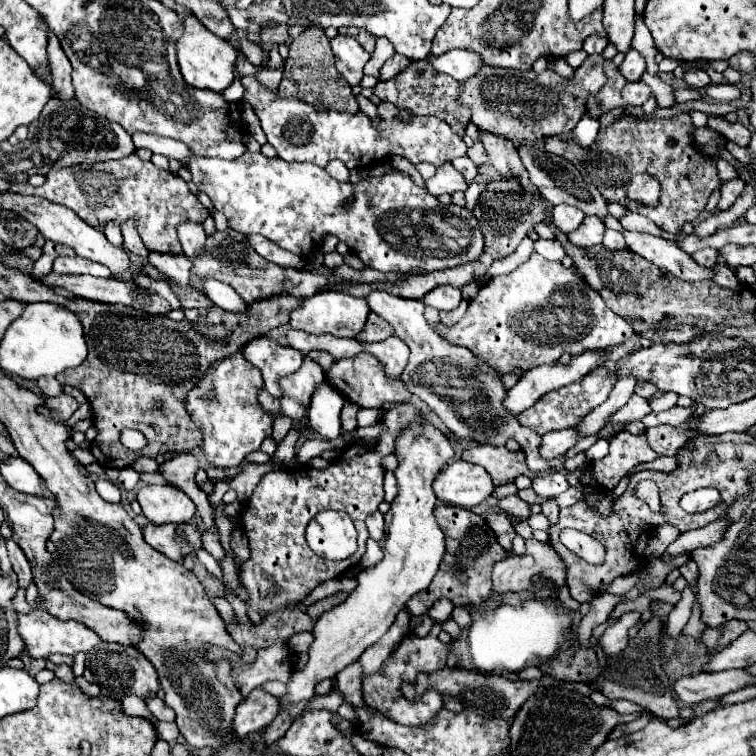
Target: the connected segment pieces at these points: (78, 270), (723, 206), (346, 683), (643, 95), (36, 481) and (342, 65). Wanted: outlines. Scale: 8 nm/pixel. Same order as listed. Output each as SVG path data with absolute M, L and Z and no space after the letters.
M61 256L53 262L53 272L57 274L91 274L91 276L101 276L101 278L109 278L111 272L97 262L91 262L87 258L79 258L79 256Z
M735 178L735 180L725 182L725 184L721 186L721 202L719 202L719 210L729 210L729 208L735 204L735 200L743 194L745 186L747 186L747 184L745 184L741 178Z
M357 662L349 664L347 668L343 668L343 672L339 672L339 676L335 678L335 690L343 696L343 702L357 708L371 708L361 694L361 672Z
M639 80L639 82L627 82L623 88L623 100L627 106L643 106L647 100L651 98L651 90L649 86Z
M7 458L7 460L3 460L1 474L3 474L5 482L17 492L27 492L27 494L33 494L33 496L43 494L41 478L31 468L31 464L25 462L23 458Z
M335 36L331 40L331 48L335 54L337 72L349 82L349 86L359 86L363 78L363 66L371 58L369 52L351 36Z

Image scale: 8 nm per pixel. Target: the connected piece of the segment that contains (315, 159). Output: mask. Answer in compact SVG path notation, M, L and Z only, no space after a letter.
M243 76L241 78L243 86L245 86L245 94L243 98L253 106L261 128L267 136L267 142L277 150L277 156L287 160L287 162L313 162L317 166L327 166L329 160L337 158L341 160L347 168L357 168L365 162L365 166L371 164L371 160L387 160L389 154L399 154L409 158L413 164L419 162L429 162L429 164L445 164L457 156L465 156L467 146L465 142L451 130L451 126L435 116L427 116L427 118L413 118L411 124L401 124L397 120L397 108L391 102L381 102L379 104L379 114L383 118L383 122L379 126L373 126L371 120L363 114L343 114L343 112L325 112L325 110L315 110L311 104L303 104L301 100L281 100L277 96L277 92L265 90L255 76Z

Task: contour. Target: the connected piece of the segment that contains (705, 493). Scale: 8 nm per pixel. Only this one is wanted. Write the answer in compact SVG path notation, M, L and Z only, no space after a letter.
M699 488L693 492L687 492L681 498L681 508L685 512L705 512L709 508L713 508L719 502L719 492L715 488Z

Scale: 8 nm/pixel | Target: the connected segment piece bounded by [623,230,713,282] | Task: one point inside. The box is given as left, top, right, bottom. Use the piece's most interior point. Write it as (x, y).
(663, 253)

